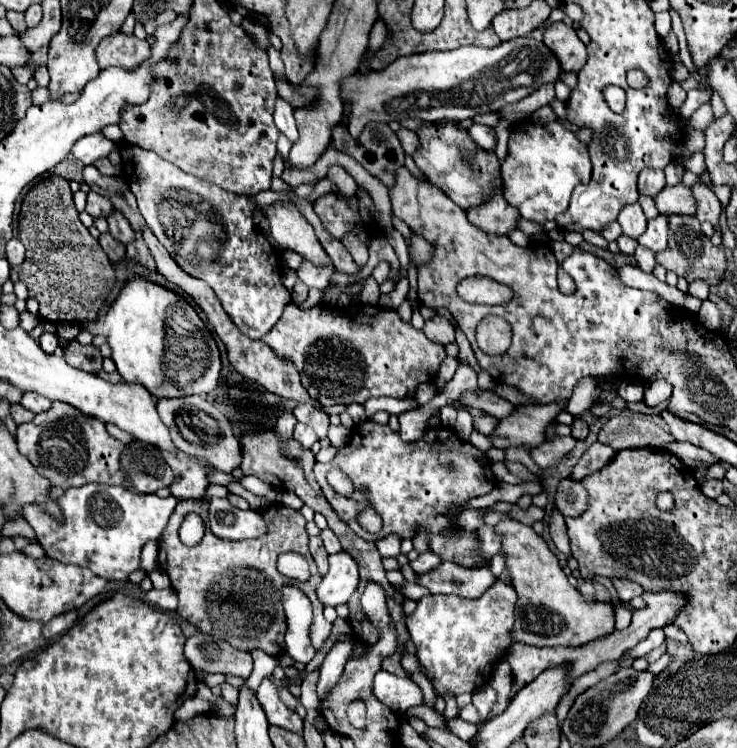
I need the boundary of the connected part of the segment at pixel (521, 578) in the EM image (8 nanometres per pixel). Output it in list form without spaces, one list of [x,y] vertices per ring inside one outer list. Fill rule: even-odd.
[[[513,519],[501,521],[495,529],[501,537],[511,583],[519,597],[515,605],[515,641],[535,647],[579,647],[613,633],[613,607],[603,601],[585,601],[583,595],[569,585],[557,555],[547,547],[541,535],[537,535],[529,525]]]

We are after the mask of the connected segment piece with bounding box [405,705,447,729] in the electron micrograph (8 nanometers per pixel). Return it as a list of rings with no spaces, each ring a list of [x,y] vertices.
[[[419,705],[419,707],[409,709],[409,711],[405,713],[405,717],[409,717],[409,715],[415,715],[415,717],[419,717],[419,719],[423,719],[423,721],[425,721],[429,727],[447,729],[443,715],[439,715],[437,711],[433,711],[433,709],[431,709],[431,707],[427,707],[427,705]]]

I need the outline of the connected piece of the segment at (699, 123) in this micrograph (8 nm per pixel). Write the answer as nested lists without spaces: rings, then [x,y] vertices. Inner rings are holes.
[[[711,103],[701,105],[690,117],[690,122],[694,129],[704,131],[714,120]]]

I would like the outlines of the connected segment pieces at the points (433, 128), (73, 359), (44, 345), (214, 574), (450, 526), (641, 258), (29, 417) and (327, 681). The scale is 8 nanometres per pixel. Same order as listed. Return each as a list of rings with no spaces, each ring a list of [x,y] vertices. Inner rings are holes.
[[[437,121],[437,123],[427,123],[421,129],[415,131],[419,137],[419,149],[413,155],[415,165],[423,171],[423,175],[427,177],[427,181],[431,181],[433,185],[437,185],[443,193],[447,193],[461,209],[471,209],[475,205],[481,205],[483,201],[487,201],[497,187],[501,187],[501,165],[499,159],[495,155],[495,151],[485,151],[479,149],[475,145],[475,141],[471,141],[471,135],[467,133],[467,129],[461,129],[459,121]],[[433,139],[441,139],[441,143],[447,145],[447,165],[445,169],[439,169],[435,165],[429,163],[429,145]]]
[[[69,341],[67,347],[63,347],[63,359],[77,369],[83,369],[87,373],[99,375],[102,370],[103,358],[101,353],[93,343],[81,345],[79,341]]]
[[[43,331],[41,337],[39,337],[39,345],[45,353],[53,353],[57,349],[57,335],[49,333],[49,331]]]
[[[185,499],[183,503],[179,503],[159,539],[161,549],[157,559],[159,563],[163,561],[163,569],[169,575],[171,587],[179,597],[179,605],[175,613],[183,617],[185,621],[189,621],[199,633],[211,635],[213,639],[223,639],[239,651],[251,653],[253,649],[261,649],[267,655],[271,655],[271,649],[281,649],[281,637],[285,637],[285,631],[287,631],[287,625],[285,625],[287,619],[279,599],[279,591],[287,583],[287,577],[283,577],[277,571],[275,563],[279,553],[295,551],[303,555],[311,567],[311,579],[307,583],[299,583],[299,587],[311,599],[313,621],[311,621],[309,637],[313,641],[313,647],[321,649],[323,641],[331,633],[331,623],[325,621],[323,603],[319,601],[315,593],[321,581],[321,575],[307,547],[309,535],[305,533],[303,515],[289,507],[271,505],[263,513],[265,521],[269,523],[267,535],[259,539],[249,539],[249,541],[225,541],[215,537],[207,529],[199,545],[187,547],[181,543],[177,531],[183,517],[193,511],[201,517],[207,517],[207,499]]]
[[[365,421],[361,425],[357,425],[354,429],[353,437],[349,439],[349,443],[345,447],[341,447],[337,451],[337,455],[329,461],[329,463],[317,463],[315,465],[315,479],[317,483],[321,485],[321,491],[323,495],[327,497],[329,505],[335,509],[335,513],[341,517],[341,521],[345,521],[359,537],[363,537],[365,541],[377,541],[381,537],[387,537],[387,535],[399,535],[401,539],[413,539],[417,535],[419,529],[425,529],[429,539],[429,549],[439,555],[443,561],[453,561],[457,565],[463,565],[463,567],[475,567],[479,569],[479,557],[475,557],[475,533],[467,533],[461,529],[459,525],[459,513],[463,511],[463,505],[473,499],[473,497],[481,497],[481,495],[487,495],[493,491],[495,487],[495,475],[491,471],[491,463],[487,459],[487,455],[483,451],[479,451],[477,447],[473,447],[469,441],[461,441],[455,431],[451,427],[429,427],[421,439],[417,441],[411,441],[411,443],[405,443],[399,435],[399,431],[393,431],[389,425],[379,425],[379,423],[373,423],[373,421]],[[333,467],[339,467],[355,485],[355,493],[353,497],[343,497],[339,493],[335,493],[335,489],[327,483],[327,471],[333,469]],[[363,509],[375,509],[377,515],[381,515],[381,521],[383,521],[383,527],[379,533],[369,533],[365,531],[357,517]]]
[[[639,245],[637,251],[635,251],[635,261],[637,261],[639,269],[645,271],[645,273],[651,273],[651,271],[655,269],[655,265],[657,265],[655,253],[651,253],[649,249],[645,249],[645,247],[641,247],[641,245]]]
[[[11,405],[11,415],[13,415],[13,421],[15,421],[17,425],[27,423],[27,421],[33,421],[33,417],[35,417],[31,411],[23,409],[21,405]]]
[[[337,641],[333,645],[333,649],[327,653],[323,665],[321,665],[321,675],[319,675],[319,683],[317,683],[317,695],[319,699],[327,697],[327,693],[335,687],[335,683],[339,681],[343,667],[349,659],[351,653],[351,643],[349,641]]]

